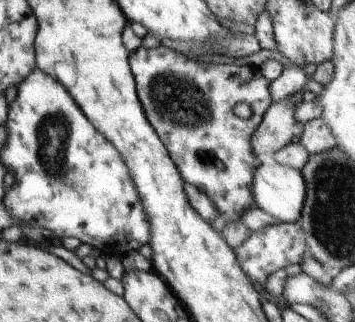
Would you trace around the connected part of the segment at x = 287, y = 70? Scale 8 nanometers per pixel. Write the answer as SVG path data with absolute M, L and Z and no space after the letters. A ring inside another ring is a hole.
M290 63L283 66L280 79L271 84L269 89L273 102L280 102L299 92L313 92L316 96L322 93L324 86L314 79L308 79L300 66Z

